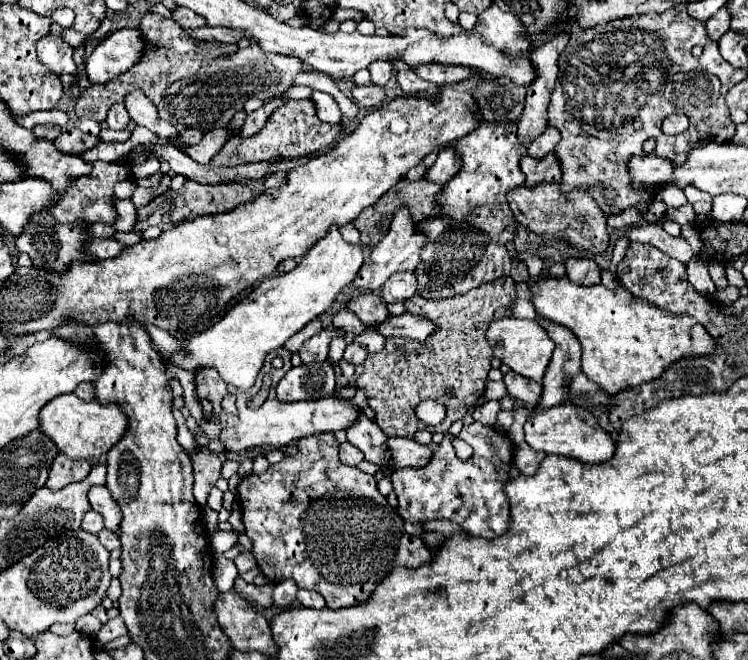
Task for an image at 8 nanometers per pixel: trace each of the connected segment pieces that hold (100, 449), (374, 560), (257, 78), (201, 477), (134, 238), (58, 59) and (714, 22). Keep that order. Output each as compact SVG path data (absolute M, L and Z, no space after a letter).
M71 392L71 394L61 394L61 396L53 398L41 410L39 428L59 446L61 454L65 454L73 460L81 460L81 458L93 460L93 458L107 454L107 450L113 448L121 440L121 436L125 436L127 416L119 404L109 402L107 406L103 406L97 400L85 402Z
M321 434L321 436L309 436L309 438L301 438L301 442L297 442L297 454L295 456L285 456L279 464L273 464L267 468L267 472L259 474L259 476L245 476L239 484L239 504L243 510L243 524L245 524L245 534L251 538L253 542L253 556L261 568L261 572L265 574L265 578L269 578L271 582L281 582L281 580L295 580L299 588L307 588L307 590L315 590L319 594L323 594L325 602L329 608L345 608L345 606L355 606L359 602L365 602L375 586L381 582L381 578L385 578L391 568L395 566L405 566L405 568L419 568L427 562L431 562L431 552L429 548L423 544L421 538L409 536L403 528L403 520L397 514L395 508L391 508L385 500L385 496L379 494L377 490L377 482L373 476L353 468L353 466L345 466L339 460L339 442L335 440L333 434Z
M249 44L245 50L217 58L213 64L205 66L193 78L181 78L167 86L163 102L159 108L159 118L171 122L179 132L187 128L197 128L209 132L215 128L225 128L233 114L243 108L243 104L257 96L269 98L291 88L295 74L301 72L299 58L263 52L259 46Z
M197 452L193 458L193 494L195 502L199 506L205 506L209 490L215 486L215 482L221 478L221 458L217 454L209 452Z
M131 230L131 232L119 232L119 234L115 234L115 238L119 240L119 242L123 242L123 244L137 244L137 242L141 242L143 240L143 234L141 234L141 230Z
M51 34L41 38L37 42L37 54L39 60L55 74L77 74L77 64L73 62L73 48L65 44L61 38Z
M723 6L713 18L709 18L709 20L705 22L709 38L711 38L713 42L719 42L719 38L729 30L729 22L731 22L731 16L729 16L729 12L727 12L725 6Z

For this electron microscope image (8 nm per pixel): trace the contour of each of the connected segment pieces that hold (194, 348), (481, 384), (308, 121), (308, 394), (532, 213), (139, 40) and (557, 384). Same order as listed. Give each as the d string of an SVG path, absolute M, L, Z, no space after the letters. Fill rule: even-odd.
M338 226L330 227L325 238L317 242L289 274L265 278L247 298L233 306L223 320L213 324L209 330L189 338L183 348L189 354L173 354L173 364L185 370L197 370L203 366L213 366L227 384L247 392L263 366L265 356L281 348L285 340L297 334L307 322L321 316L337 298L337 294L353 282L357 270L363 266L363 250L351 242L345 242L339 234Z
M509 276L481 284L457 298L425 300L417 294L409 298L405 302L407 312L435 318L439 330L423 344L409 338L387 338L383 350L367 356L365 372L357 378L357 386L365 390L367 404L375 412L379 428L391 438L413 438L417 430L425 428L425 424L417 420L415 408L427 398L433 398L447 408L447 418L441 426L431 428L431 434L445 434L453 422L461 420L485 392L487 372L491 370L493 358L493 348L489 346L485 332L493 320L513 316L511 306L515 300L515 282ZM397 348L403 348L403 354L399 354ZM415 350L421 352L421 356L417 356Z
M287 100L283 106L279 106L265 126L251 138L245 138L243 142L237 142L237 136L231 136L223 148L213 156L211 164L215 166L237 166L237 164L249 164L249 162L273 162L273 160L293 160L303 158L311 154L313 150L331 146L341 132L339 124L327 124L321 122L315 114L313 100Z
M331 362L301 364L291 368L277 384L277 400L297 402L297 400L317 400L331 396L335 392L335 372Z
M539 184L535 188L519 186L509 192L507 200L515 220L543 240L561 240L575 248L589 250L591 254L603 254L609 246L607 218L597 206L597 202L581 190L563 194L559 190L559 184Z
M121 28L109 34L95 46L85 60L85 70L91 82L109 82L111 78L133 68L145 50L145 40L139 28Z
M537 316L537 322L547 330L547 336L555 342L555 352L543 380L543 396L539 408L551 408L563 404L567 396L567 382L571 372L581 370L581 344L569 328L553 324L547 318Z

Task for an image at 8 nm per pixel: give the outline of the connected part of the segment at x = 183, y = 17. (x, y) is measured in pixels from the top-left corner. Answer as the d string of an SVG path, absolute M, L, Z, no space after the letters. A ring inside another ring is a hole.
M177 8L173 12L173 20L177 20L177 24L183 26L183 28L197 28L197 26L205 26L207 24L205 18L201 18L199 14L195 14L189 8Z

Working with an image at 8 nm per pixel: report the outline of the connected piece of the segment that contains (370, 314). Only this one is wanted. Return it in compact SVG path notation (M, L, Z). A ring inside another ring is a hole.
M363 294L347 304L351 312L359 316L365 326L379 326L389 318L387 304L377 294Z

